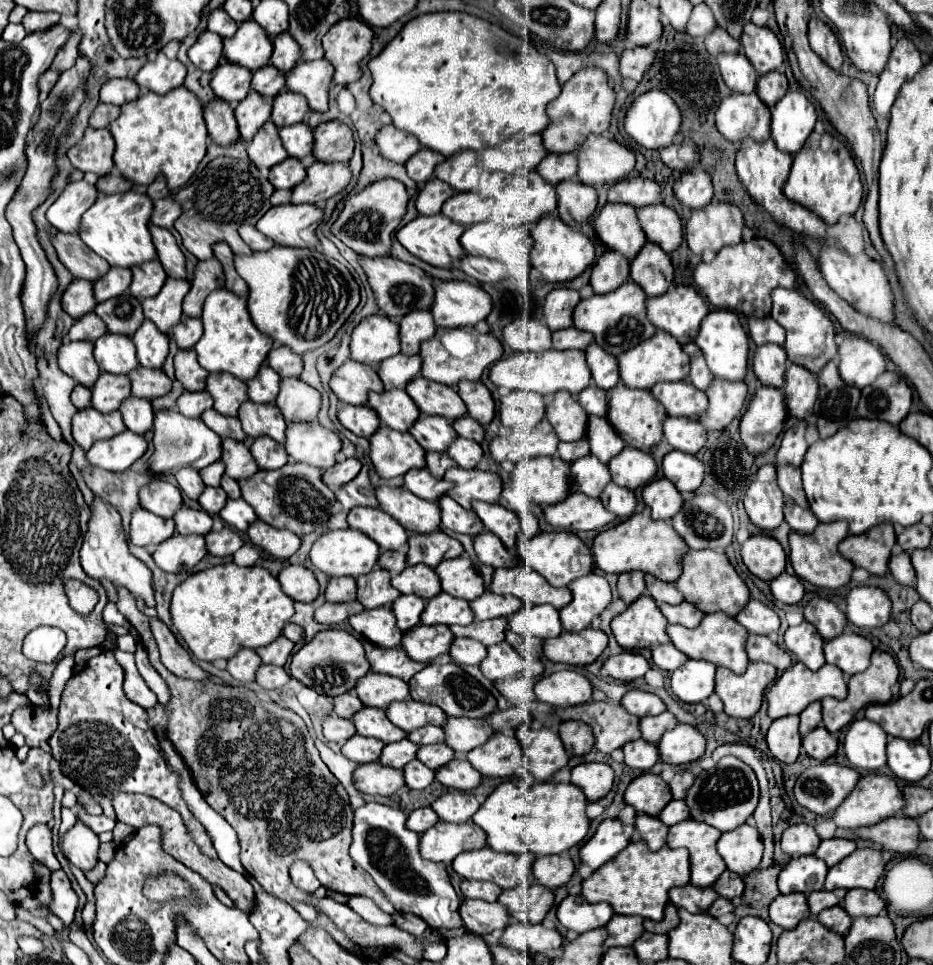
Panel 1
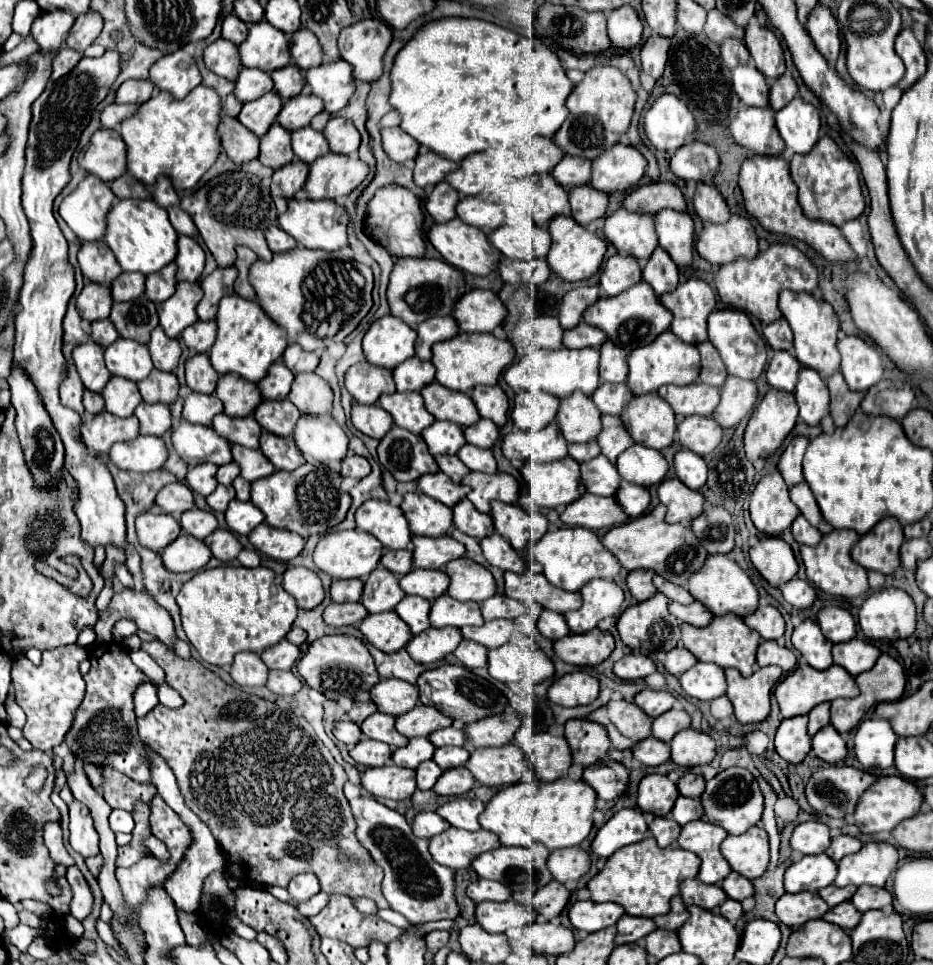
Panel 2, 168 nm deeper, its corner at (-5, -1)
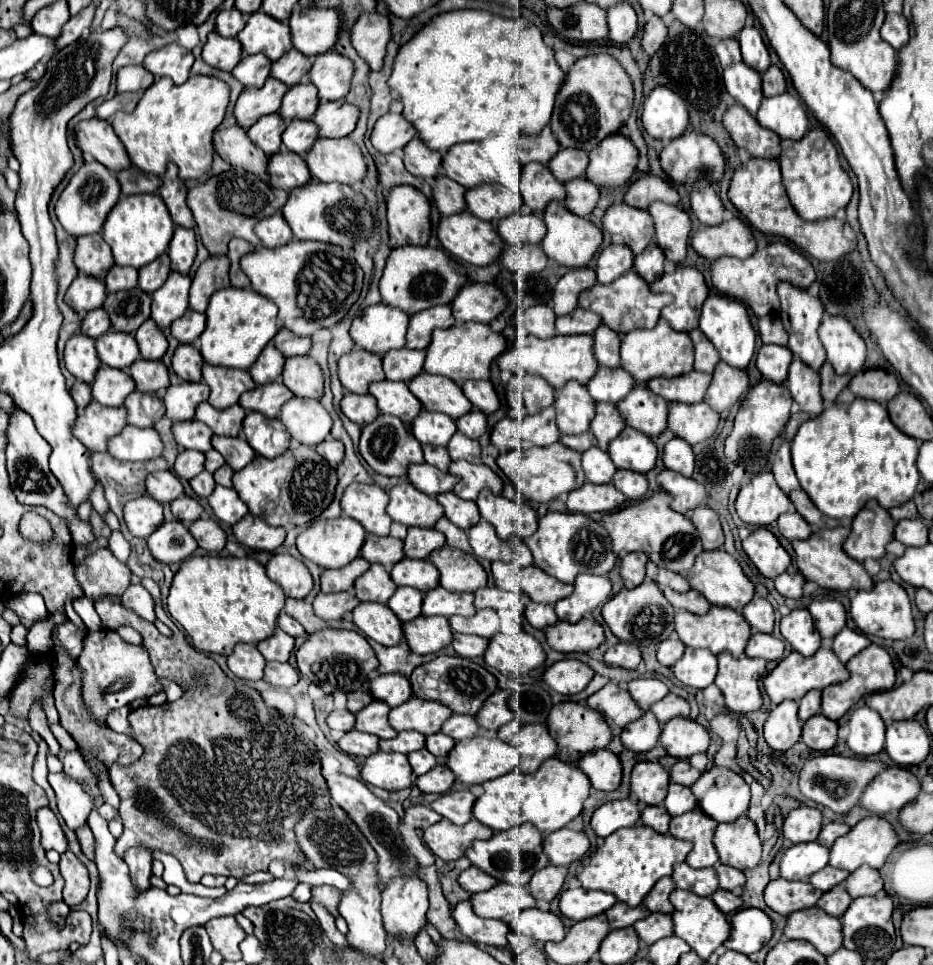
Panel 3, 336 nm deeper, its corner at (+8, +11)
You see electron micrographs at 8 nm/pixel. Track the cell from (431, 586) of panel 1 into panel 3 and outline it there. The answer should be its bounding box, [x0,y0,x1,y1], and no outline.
[391,558,439,592]

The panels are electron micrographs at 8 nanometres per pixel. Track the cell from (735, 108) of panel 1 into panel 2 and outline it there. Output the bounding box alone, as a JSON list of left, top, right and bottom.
[730,108,786,156]

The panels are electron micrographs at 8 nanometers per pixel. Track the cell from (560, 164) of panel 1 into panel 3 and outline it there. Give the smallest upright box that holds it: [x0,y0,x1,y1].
[547,148,589,182]

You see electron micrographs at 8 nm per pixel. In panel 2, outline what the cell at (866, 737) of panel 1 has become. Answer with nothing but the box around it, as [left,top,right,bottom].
[854,718,898,768]

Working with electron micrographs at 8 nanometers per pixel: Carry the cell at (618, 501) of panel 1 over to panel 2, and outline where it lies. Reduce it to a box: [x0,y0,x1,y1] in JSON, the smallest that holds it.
[616,480,650,518]

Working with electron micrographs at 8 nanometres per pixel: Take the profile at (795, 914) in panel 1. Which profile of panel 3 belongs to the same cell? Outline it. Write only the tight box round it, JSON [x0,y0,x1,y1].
[765,878,821,916]

